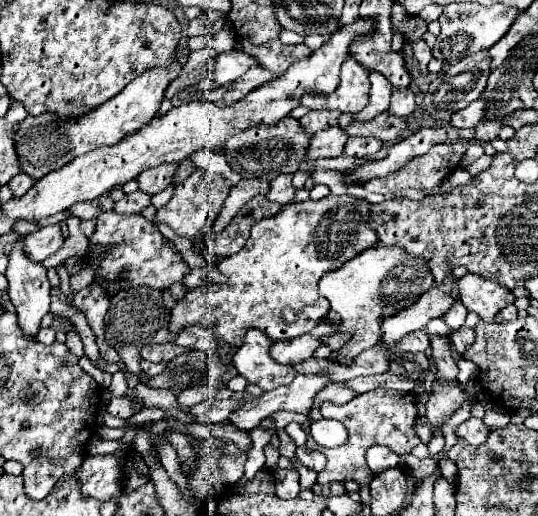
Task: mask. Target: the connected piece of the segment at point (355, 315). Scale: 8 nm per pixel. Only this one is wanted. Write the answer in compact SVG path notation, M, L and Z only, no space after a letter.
M376 243L366 251L354 255L346 265L330 271L320 281L320 295L330 301L330 309L340 313L342 323L338 331L356 331L356 335L340 349L340 363L346 365L346 357L358 357L364 349L378 345L378 327L382 319L410 307L434 285L430 267L422 257L406 253L400 245Z

